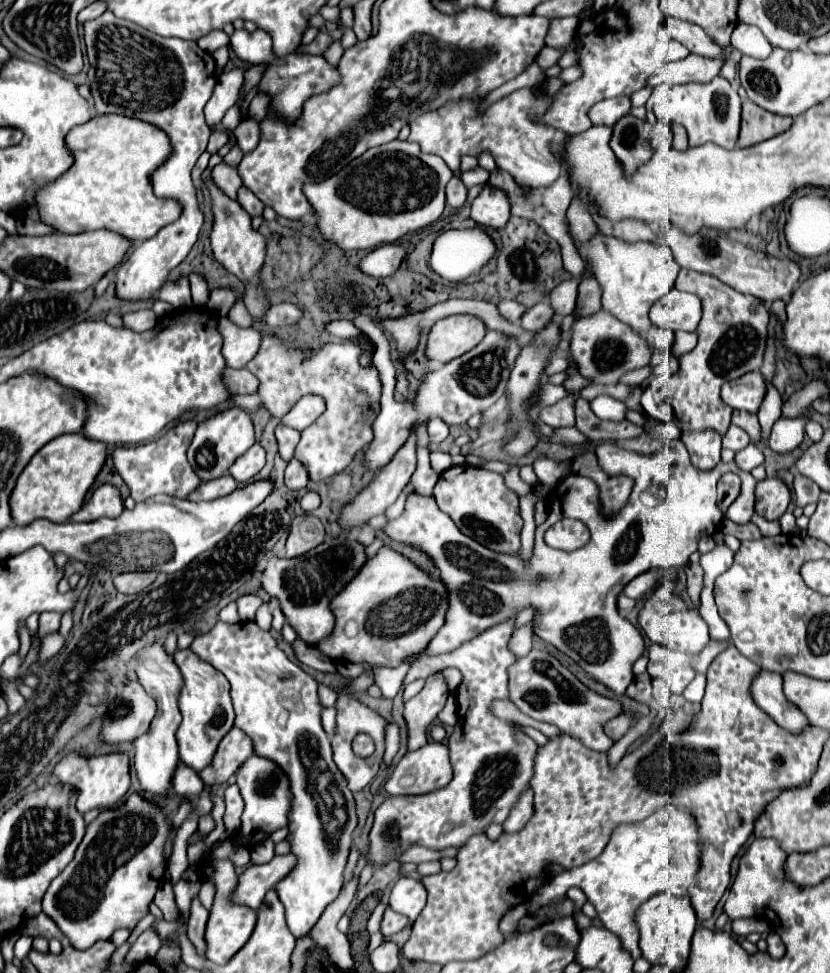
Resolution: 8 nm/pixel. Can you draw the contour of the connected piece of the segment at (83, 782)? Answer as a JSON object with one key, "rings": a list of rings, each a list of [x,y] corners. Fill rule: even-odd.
{"rings":[[[68,753],[62,761],[54,767],[54,775],[62,785],[72,785],[80,791],[76,809],[86,813],[88,809],[110,809],[114,807],[130,787],[130,761],[126,753],[108,753],[98,757],[82,757],[78,753]]]}

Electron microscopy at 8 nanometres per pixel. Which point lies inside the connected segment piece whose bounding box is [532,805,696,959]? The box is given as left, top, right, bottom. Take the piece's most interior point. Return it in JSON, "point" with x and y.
{"point":[641,860]}

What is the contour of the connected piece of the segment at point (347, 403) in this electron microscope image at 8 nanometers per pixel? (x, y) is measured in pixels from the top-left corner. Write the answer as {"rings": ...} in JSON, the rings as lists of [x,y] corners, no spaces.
{"rings":[[[268,335],[262,337],[260,351],[246,365],[260,379],[260,389],[258,389],[258,393],[252,395],[234,395],[232,399],[234,399],[234,405],[240,407],[240,409],[258,411],[260,407],[264,407],[270,415],[280,419],[292,409],[292,405],[302,395],[316,393],[316,395],[324,397],[326,399],[326,411],[324,411],[324,415],[320,415],[316,419],[316,423],[310,425],[310,429],[304,429],[302,439],[298,443],[298,453],[296,453],[296,459],[306,467],[310,481],[324,481],[324,479],[344,471],[352,463],[354,455],[372,443],[372,421],[376,419],[378,409],[380,409],[380,379],[378,379],[378,371],[376,371],[374,365],[368,367],[368,369],[358,365],[358,357],[362,353],[358,343],[352,343],[352,341],[348,341],[348,343],[330,343],[330,345],[326,345],[324,349],[320,349],[320,351],[316,351],[312,355],[306,355],[306,353],[308,351],[286,347],[276,337],[268,337]]]}

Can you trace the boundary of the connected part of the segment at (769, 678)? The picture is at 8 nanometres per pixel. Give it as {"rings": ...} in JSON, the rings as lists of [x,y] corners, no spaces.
{"rings":[[[760,669],[756,673],[756,679],[750,685],[750,693],[754,703],[790,733],[800,733],[808,725],[808,719],[804,717],[804,713],[800,713],[800,709],[796,709],[796,705],[792,705],[784,697],[782,675]]]}

